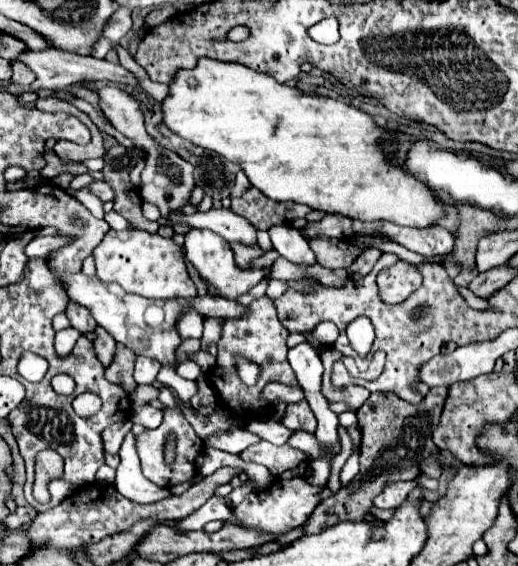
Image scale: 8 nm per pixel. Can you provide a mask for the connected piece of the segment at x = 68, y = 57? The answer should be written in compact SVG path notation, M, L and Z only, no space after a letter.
M47 48L41 52L23 52L17 56L19 62L23 62L25 66L29 66L35 74L37 80L31 84L29 90L37 92L39 88L53 88L53 90L61 90L65 86L71 84L81 84L87 80L109 80L109 82L119 82L119 84L127 84L127 86L139 86L139 80L133 72L125 70L121 64L111 64L107 60L97 60L97 58L89 58L89 56L77 56L77 54L69 54L69 52L59 52L55 48Z

